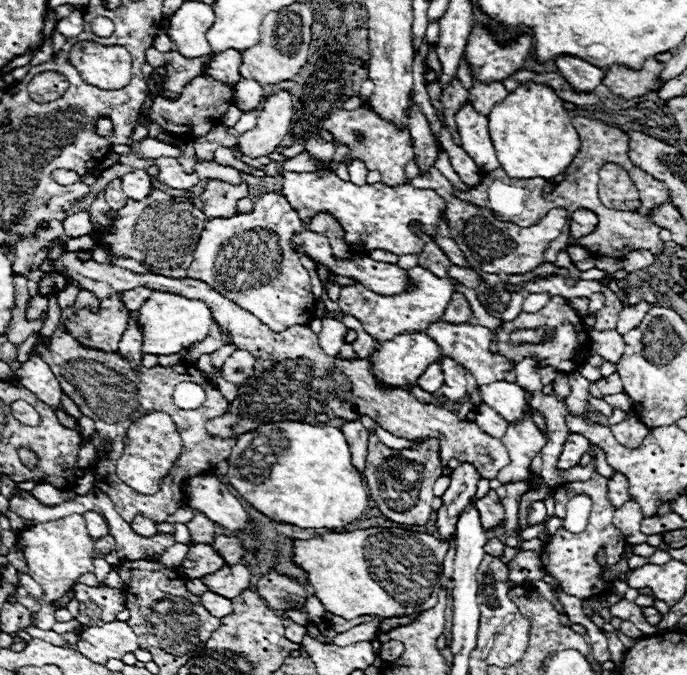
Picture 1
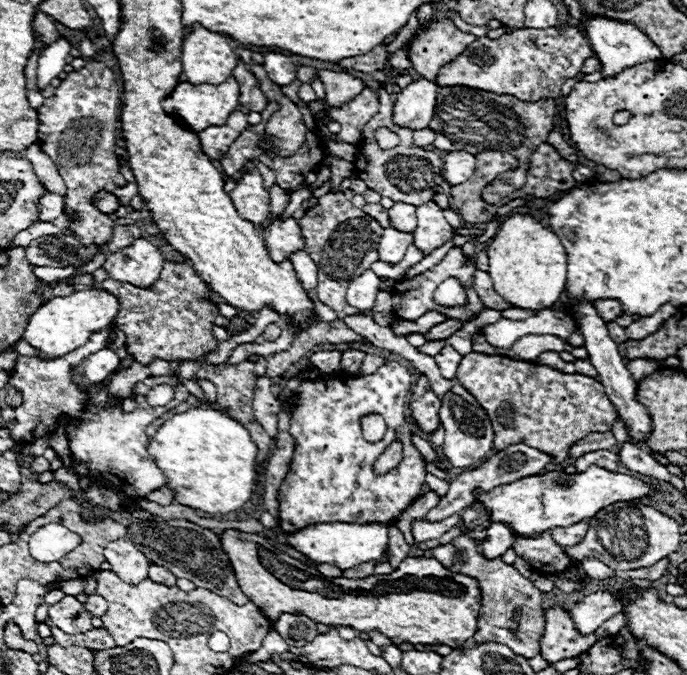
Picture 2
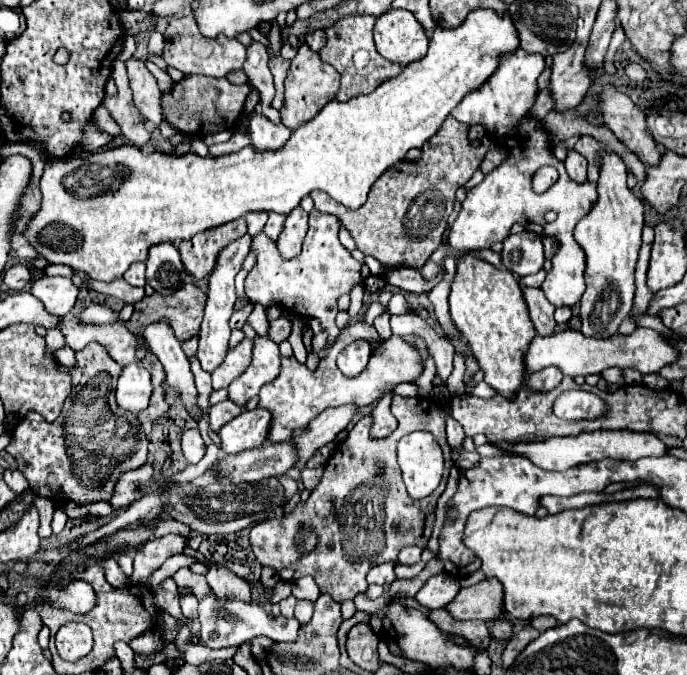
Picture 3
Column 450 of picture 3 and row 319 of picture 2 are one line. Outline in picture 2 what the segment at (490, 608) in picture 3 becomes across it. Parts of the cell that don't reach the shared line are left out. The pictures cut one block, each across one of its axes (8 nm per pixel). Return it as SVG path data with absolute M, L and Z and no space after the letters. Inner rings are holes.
M596 300L596 302L594 302L594 308L596 308L596 312L600 314L600 318L602 318L606 324L614 322L614 320L622 314L620 304L618 304L616 300Z

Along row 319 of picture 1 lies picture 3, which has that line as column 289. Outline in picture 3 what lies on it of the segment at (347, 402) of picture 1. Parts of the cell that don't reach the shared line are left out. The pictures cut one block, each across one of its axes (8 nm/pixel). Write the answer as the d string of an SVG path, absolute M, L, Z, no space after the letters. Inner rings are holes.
M300 206L286 216L284 230L278 236L278 250L284 258L292 258L302 250L302 240L308 230L308 214Z

